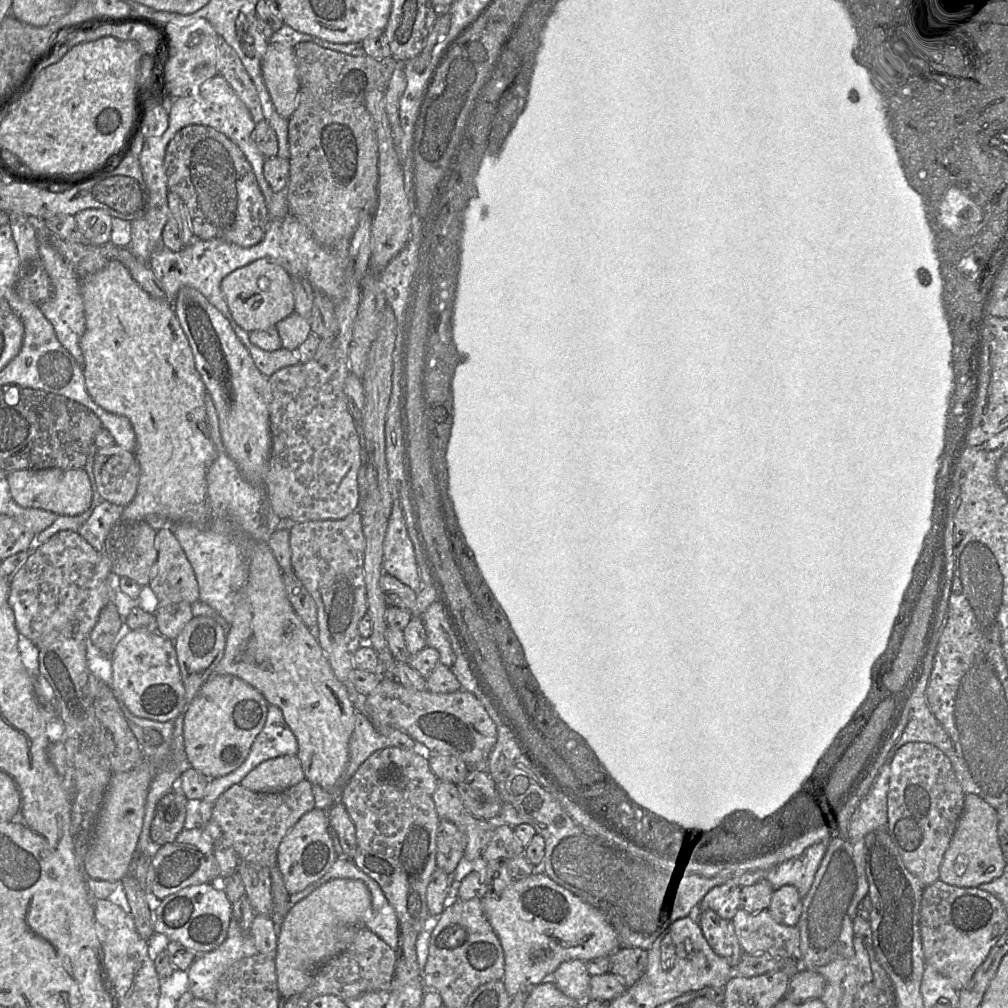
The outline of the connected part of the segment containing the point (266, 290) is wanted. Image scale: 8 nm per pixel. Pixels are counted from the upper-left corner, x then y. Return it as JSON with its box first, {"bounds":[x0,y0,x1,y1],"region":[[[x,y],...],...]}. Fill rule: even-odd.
{"bounds":[221,259,294,333],"region":[[[259,259],[228,274],[221,282],[221,291],[234,321],[250,333],[266,330],[294,312],[292,278],[270,259]]]}

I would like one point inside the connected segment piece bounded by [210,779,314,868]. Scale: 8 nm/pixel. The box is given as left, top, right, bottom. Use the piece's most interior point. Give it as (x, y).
(254, 823)

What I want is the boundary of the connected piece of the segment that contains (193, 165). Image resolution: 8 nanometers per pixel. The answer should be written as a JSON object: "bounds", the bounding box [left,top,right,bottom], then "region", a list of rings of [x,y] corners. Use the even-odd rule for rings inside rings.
{"bounds":[164,125,269,247],"region":[[[188,125],[179,130],[169,142],[164,166],[168,190],[178,194],[187,206],[195,239],[221,239],[242,247],[251,247],[262,241],[269,224],[265,197],[251,164],[229,137],[209,126]]]}

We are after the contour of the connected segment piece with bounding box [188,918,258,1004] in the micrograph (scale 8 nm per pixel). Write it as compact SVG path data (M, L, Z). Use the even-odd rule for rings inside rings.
M231 918L225 940L216 949L204 954L197 954L196 959L190 965L188 969L189 991L194 998L215 1004L218 982L223 973L236 961L256 953L258 951L251 933L243 931Z

